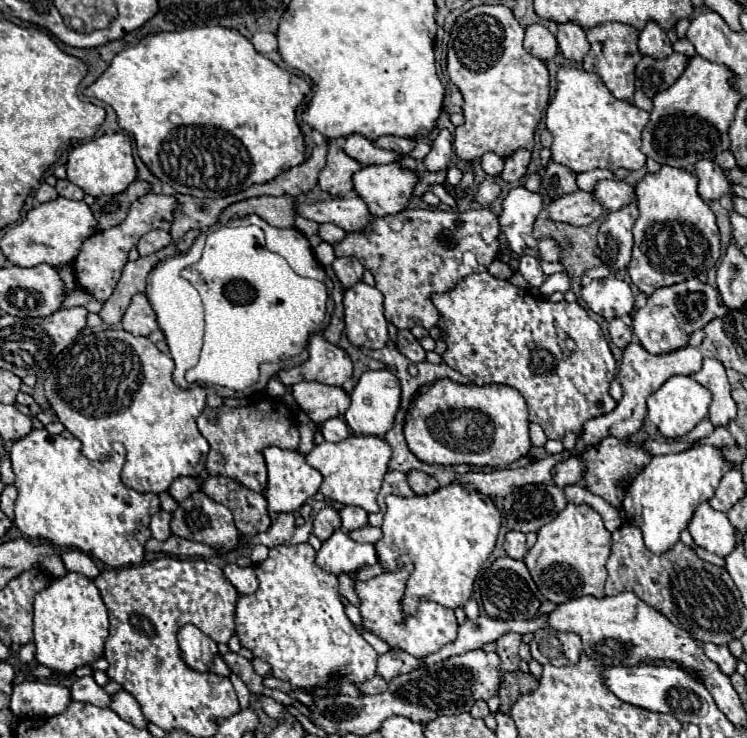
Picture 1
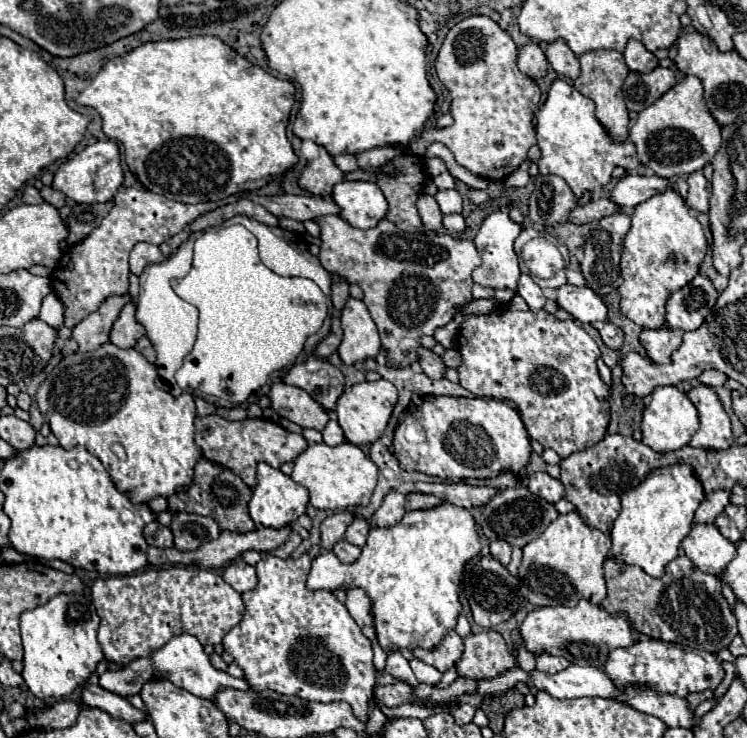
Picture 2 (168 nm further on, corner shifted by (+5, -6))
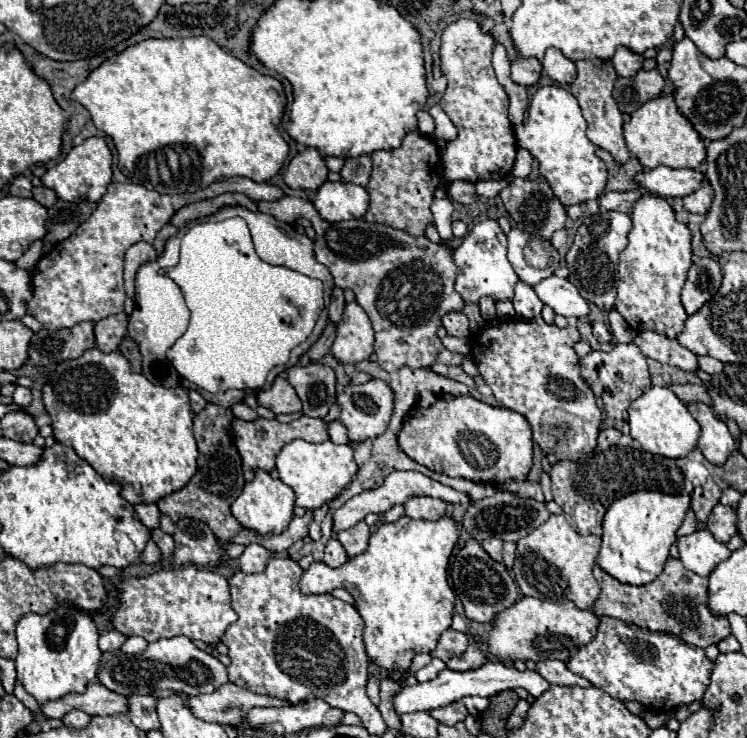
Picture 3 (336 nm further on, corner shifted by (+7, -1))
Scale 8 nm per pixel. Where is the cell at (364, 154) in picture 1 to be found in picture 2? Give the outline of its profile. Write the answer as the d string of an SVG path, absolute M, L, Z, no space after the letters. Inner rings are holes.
M346 153L346 155L336 155L336 157L334 157L334 163L336 163L344 173L358 169L356 157L354 157L354 155L348 155L348 153Z

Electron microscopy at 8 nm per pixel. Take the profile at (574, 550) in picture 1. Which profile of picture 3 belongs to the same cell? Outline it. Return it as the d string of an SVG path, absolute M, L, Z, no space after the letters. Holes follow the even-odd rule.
M564 514L550 516L532 534L518 540L516 562L512 570L522 594L546 602L572 600L578 608L590 610L600 596L600 584L592 574L600 546L600 536L578 534Z

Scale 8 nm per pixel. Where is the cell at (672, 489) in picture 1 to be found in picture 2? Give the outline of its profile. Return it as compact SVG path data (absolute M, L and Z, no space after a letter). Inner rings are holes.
M682 463L682 465L672 465L672 467L662 467L662 469L652 471L638 487L622 495L622 511L616 517L614 527L610 531L612 547L608 551L608 559L640 567L650 577L660 579L664 575L664 567L678 555L680 541L690 533L694 511L698 509L702 499L704 499L704 489L700 481L694 477L694 471L690 465Z

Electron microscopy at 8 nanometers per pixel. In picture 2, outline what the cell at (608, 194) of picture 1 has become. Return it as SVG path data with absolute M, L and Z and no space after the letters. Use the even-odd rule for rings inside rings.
M626 175L618 181L618 185L612 191L612 201L616 205L620 205L622 209L632 209L638 203L650 199L656 193L662 193L666 189L676 189L674 183L670 179L652 175L652 177L644 177L644 175Z

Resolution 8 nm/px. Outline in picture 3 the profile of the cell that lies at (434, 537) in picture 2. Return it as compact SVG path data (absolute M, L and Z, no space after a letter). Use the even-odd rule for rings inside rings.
M444 514L434 522L402 516L392 524L382 524L370 536L368 548L360 556L350 558L346 564L330 568L324 562L312 562L300 580L300 590L304 594L322 594L334 588L346 588L358 600L358 612L366 626L364 644L370 660L376 662L382 670L390 668L406 670L418 652L432 652L436 648L440 634L448 630L452 624L456 596L448 586L448 558L458 538L460 538L458 524L450 514ZM364 568L372 568L372 574L362 574Z

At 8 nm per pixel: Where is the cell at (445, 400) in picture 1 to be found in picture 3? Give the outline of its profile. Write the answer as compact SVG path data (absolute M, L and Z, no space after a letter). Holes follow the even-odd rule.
M438 396L426 410L414 410L398 432L398 446L419 464L448 476L460 476L496 486L508 480L524 480L532 468L532 430L528 420L504 406L490 406L472 396Z

